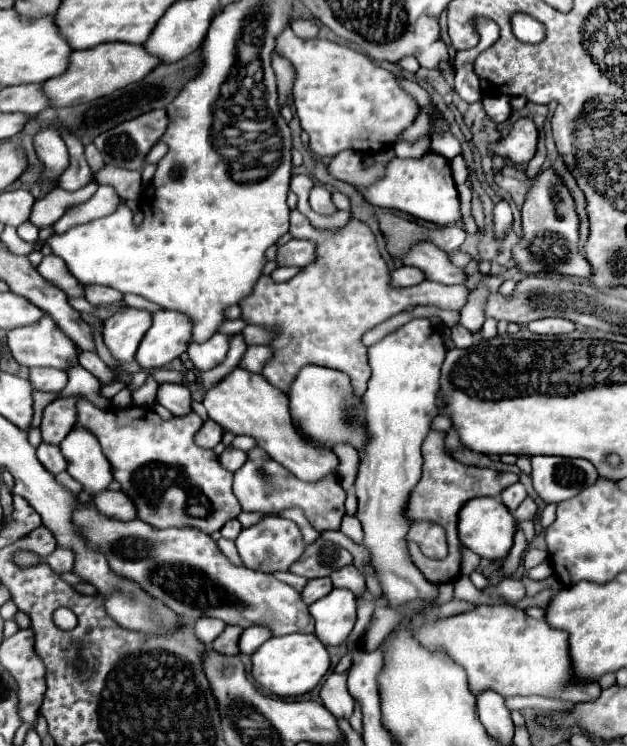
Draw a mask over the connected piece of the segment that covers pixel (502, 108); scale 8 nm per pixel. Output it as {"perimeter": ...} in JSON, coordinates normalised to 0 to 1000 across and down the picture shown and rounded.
{"perimeter":[[[777,129],[777,131],[770,131],[767,137],[770,137],[770,142],[774,142],[777,155],[780,155],[789,166],[799,166],[799,164],[805,164],[805,161],[812,158],[812,153],[815,153],[815,139],[812,139],[812,134],[815,134],[815,131],[809,131],[809,129]]]}

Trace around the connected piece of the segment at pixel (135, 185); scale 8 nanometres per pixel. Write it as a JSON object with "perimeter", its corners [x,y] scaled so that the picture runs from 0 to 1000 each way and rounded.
{"perimeter":[[[167,220],[161,228],[148,231],[148,244],[155,244],[158,249],[164,249],[164,247],[180,249],[183,257],[196,268],[219,268],[228,255],[222,228],[199,228],[199,225],[187,225],[187,223],[174,223],[174,220]]]}

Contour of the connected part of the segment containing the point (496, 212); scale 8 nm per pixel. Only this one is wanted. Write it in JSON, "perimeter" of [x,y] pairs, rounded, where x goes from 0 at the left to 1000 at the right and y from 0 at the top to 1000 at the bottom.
{"perimeter":[[[799,268],[796,273],[789,273],[786,279],[786,300],[789,300],[789,319],[802,322],[818,300],[818,290],[815,290],[815,279],[805,268]]]}

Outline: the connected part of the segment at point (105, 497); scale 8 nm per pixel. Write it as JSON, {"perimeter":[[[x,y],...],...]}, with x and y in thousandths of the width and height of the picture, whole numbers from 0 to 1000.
{"perimeter":[[[167,657],[158,660],[148,668],[152,681],[171,692],[171,694],[183,694],[183,697],[212,697],[215,689],[215,678],[206,670],[206,665],[199,665],[196,660],[180,660],[180,657]]]}

